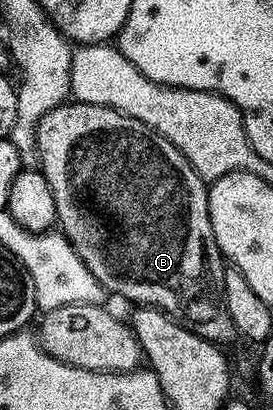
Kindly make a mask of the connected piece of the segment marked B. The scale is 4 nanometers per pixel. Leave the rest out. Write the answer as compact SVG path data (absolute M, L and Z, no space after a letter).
M84 101L64 103L55 109L50 109L39 121L37 127L37 143L41 158L41 170L51 184L52 194L55 196L56 218L58 228L63 228L62 236L70 242L75 253L81 258L87 269L100 281L106 292L117 293L143 307L156 307L184 322L198 325L209 323L221 313L221 290L223 274L225 272L225 258L219 252L219 244L213 235L213 223L209 219L208 182L185 159L185 155L165 135L156 129L151 129L141 119L130 117L119 109L109 105L90 105Z

